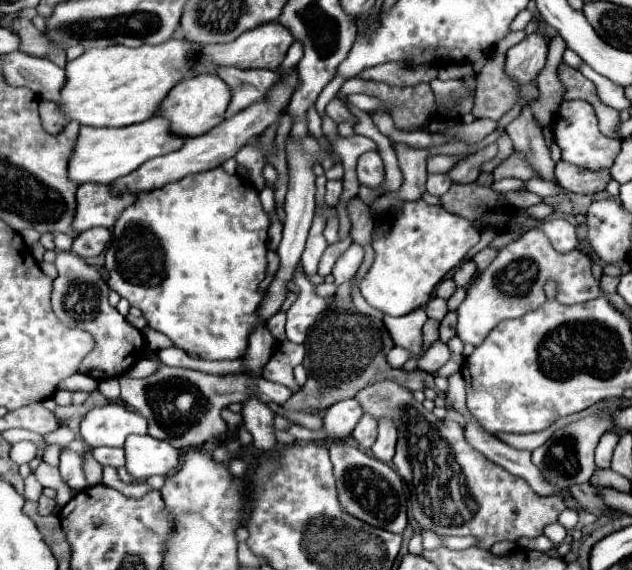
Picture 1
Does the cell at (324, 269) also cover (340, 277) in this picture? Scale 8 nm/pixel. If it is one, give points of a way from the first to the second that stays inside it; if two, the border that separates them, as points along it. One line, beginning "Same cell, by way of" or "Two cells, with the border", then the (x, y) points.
Two cells, with the border (332, 273), (333, 267), (335, 266), (337, 259), (352, 245), (352, 242)

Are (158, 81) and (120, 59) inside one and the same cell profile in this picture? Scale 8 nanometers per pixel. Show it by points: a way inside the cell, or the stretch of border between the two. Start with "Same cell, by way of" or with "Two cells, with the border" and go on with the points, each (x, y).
Same cell, by way of (137, 73)

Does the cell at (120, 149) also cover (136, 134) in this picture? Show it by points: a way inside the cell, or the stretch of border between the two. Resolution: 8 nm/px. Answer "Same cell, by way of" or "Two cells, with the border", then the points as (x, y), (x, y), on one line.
Same cell, by way of (131, 146)

